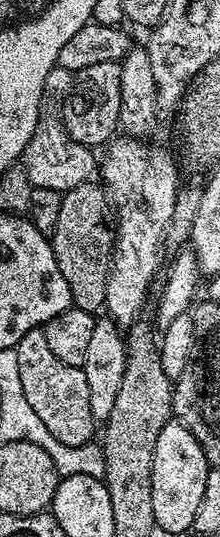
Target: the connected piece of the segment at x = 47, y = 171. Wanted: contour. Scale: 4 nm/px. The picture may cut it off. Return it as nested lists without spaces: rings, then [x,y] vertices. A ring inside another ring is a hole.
[[[59,65],[52,69],[50,76],[46,76],[44,89],[48,93],[45,93],[44,100],[40,103],[40,119],[34,128],[34,136],[30,136],[30,144],[26,144],[22,159],[26,175],[29,176],[32,185],[38,188],[50,188],[63,192],[89,181],[97,169],[97,159],[96,162],[92,159],[93,151],[89,147],[75,142],[66,132],[60,107],[62,98],[52,94],[52,90],[71,91],[73,85],[73,71]]]

